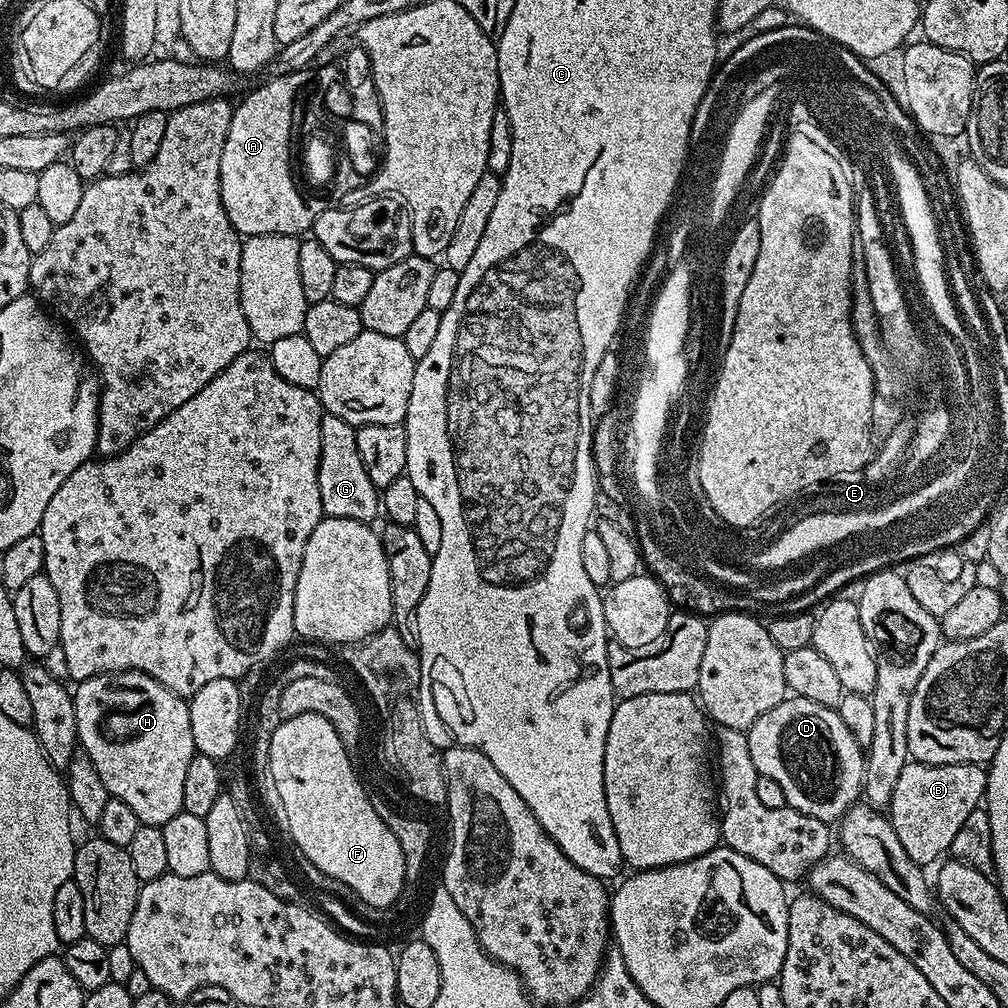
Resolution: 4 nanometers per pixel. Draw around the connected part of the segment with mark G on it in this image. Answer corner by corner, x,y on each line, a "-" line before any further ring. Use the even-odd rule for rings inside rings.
325,414
320,423
320,437
322,446
318,466
318,494
322,494
325,517
372,522
376,515
381,515
382,496
366,475
366,466
362,466
356,428
342,418

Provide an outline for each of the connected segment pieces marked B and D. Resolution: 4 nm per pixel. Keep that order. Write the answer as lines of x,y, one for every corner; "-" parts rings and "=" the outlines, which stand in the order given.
909,762
902,766
886,809
887,823
898,836
906,838
916,864
935,865
941,859
939,856
951,849
954,834
958,834
962,822
966,822
970,810
981,807
987,781
987,771
978,764
=
801,696
785,698
774,710
766,710
758,722
754,722
746,730
750,758
754,758
754,766
759,775
774,778
778,786
786,794
788,808
801,812
810,818
818,818
825,822
833,822
848,812
848,807
855,800
859,801
864,786
865,749
854,738
845,722
839,717
837,709
818,706
818,702
810,702

